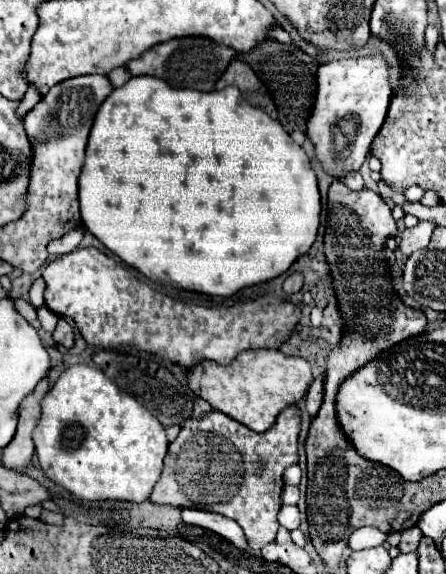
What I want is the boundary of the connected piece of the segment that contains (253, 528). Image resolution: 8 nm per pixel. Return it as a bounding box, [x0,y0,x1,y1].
[151,405,301,551]

